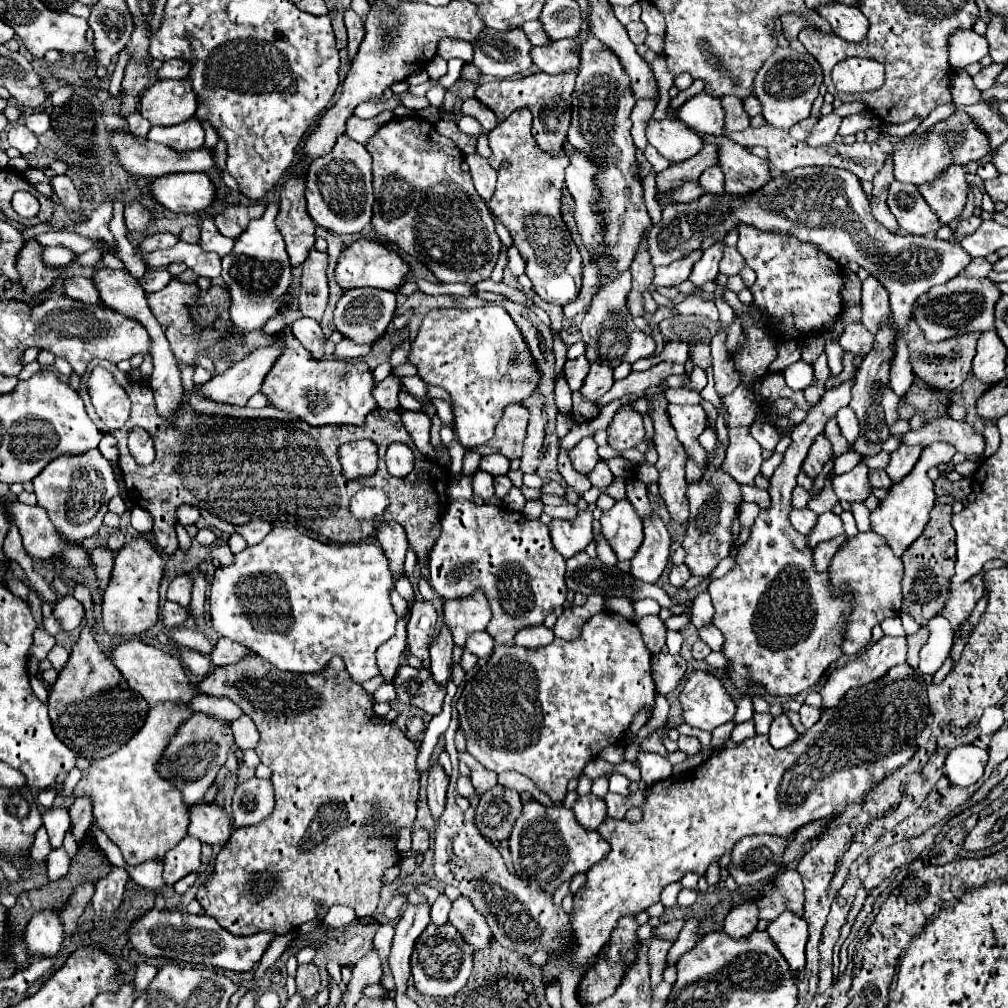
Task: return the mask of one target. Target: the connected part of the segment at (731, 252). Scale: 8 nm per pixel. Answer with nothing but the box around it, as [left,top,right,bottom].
[719,245,745,277]

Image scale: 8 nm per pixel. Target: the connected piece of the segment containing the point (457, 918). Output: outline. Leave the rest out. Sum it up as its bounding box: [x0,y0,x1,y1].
[449,897,491,951]

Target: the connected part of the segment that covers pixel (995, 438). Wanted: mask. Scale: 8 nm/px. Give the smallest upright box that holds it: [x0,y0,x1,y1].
[983,421,999,457]

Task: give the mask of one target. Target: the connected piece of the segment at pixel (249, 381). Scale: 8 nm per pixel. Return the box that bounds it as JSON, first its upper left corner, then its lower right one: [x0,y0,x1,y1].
[179,345,281,407]

